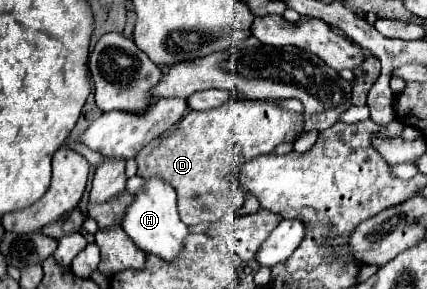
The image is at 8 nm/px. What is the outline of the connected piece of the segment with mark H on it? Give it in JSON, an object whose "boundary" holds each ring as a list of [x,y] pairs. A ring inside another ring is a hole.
{"boundary":[[[158,177],[148,179],[144,189],[136,195],[134,203],[126,209],[122,229],[138,245],[138,249],[142,249],[148,255],[156,255],[166,263],[174,263],[180,257],[184,239],[190,235],[188,225],[180,221],[176,211],[176,191]]]}

